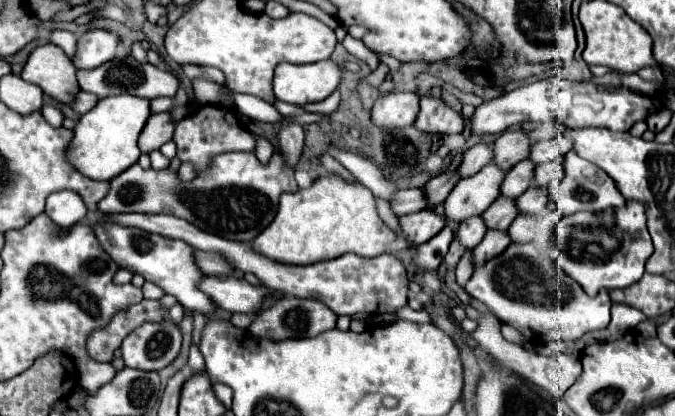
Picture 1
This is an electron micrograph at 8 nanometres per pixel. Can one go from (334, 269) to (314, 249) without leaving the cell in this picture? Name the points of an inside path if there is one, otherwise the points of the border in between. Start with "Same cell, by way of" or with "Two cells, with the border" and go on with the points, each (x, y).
Two cells, with the border (277, 262), (305, 266), (324, 260), (333, 260), (349, 253), (372, 257)

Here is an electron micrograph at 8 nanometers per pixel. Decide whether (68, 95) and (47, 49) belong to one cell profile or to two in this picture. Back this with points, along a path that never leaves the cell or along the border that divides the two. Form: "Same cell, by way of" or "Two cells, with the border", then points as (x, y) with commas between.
Same cell, by way of (66, 96)

